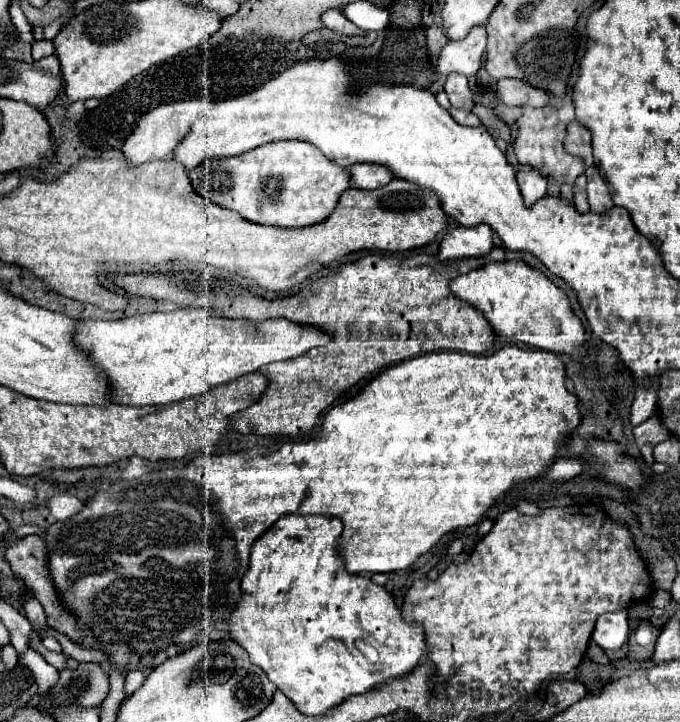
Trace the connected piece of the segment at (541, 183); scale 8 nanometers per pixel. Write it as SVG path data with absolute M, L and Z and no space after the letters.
M523 170L519 172L519 190L523 194L525 206L533 206L537 200L541 200L547 192L547 180L537 170Z

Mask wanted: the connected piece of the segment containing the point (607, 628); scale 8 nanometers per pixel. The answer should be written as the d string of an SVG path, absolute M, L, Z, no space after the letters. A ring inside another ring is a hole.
M609 612L597 618L595 630L591 638L603 648L603 650L617 650L625 644L629 636L627 626L627 612Z

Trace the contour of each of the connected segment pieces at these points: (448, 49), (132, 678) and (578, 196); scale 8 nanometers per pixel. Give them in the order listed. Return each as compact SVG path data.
M475 26L463 42L449 42L439 56L437 70L443 76L463 74L473 76L481 66L481 56L485 52L485 26Z
M133 670L133 672L129 672L127 678L125 678L125 692L127 692L127 696L129 696L131 692L135 692L135 690L143 684L143 680L145 680L145 676L143 676L141 670Z
M573 187L574 192L574 203L578 212L585 214L590 211L589 204L587 201L587 193L586 190L579 189L577 187Z

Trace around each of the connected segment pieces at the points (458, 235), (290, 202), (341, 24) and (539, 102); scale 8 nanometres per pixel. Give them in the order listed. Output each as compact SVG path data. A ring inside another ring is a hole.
M477 224L471 228L455 226L447 232L439 244L439 260L457 260L457 258L479 258L491 252L491 226Z
M303 140L263 144L233 158L213 158L189 172L193 188L213 204L241 214L245 220L287 228L325 220L341 192L351 188L349 170L335 166L317 146Z
M327 10L323 14L323 24L327 30L331 32L337 32L337 34L343 34L343 36L353 36L353 34L365 34L363 30L359 30L351 20L347 20L339 10Z
M499 80L497 84L497 96L507 104L507 106L523 106L529 104L533 108L541 108L547 104L549 96L545 90L535 88L523 80Z

